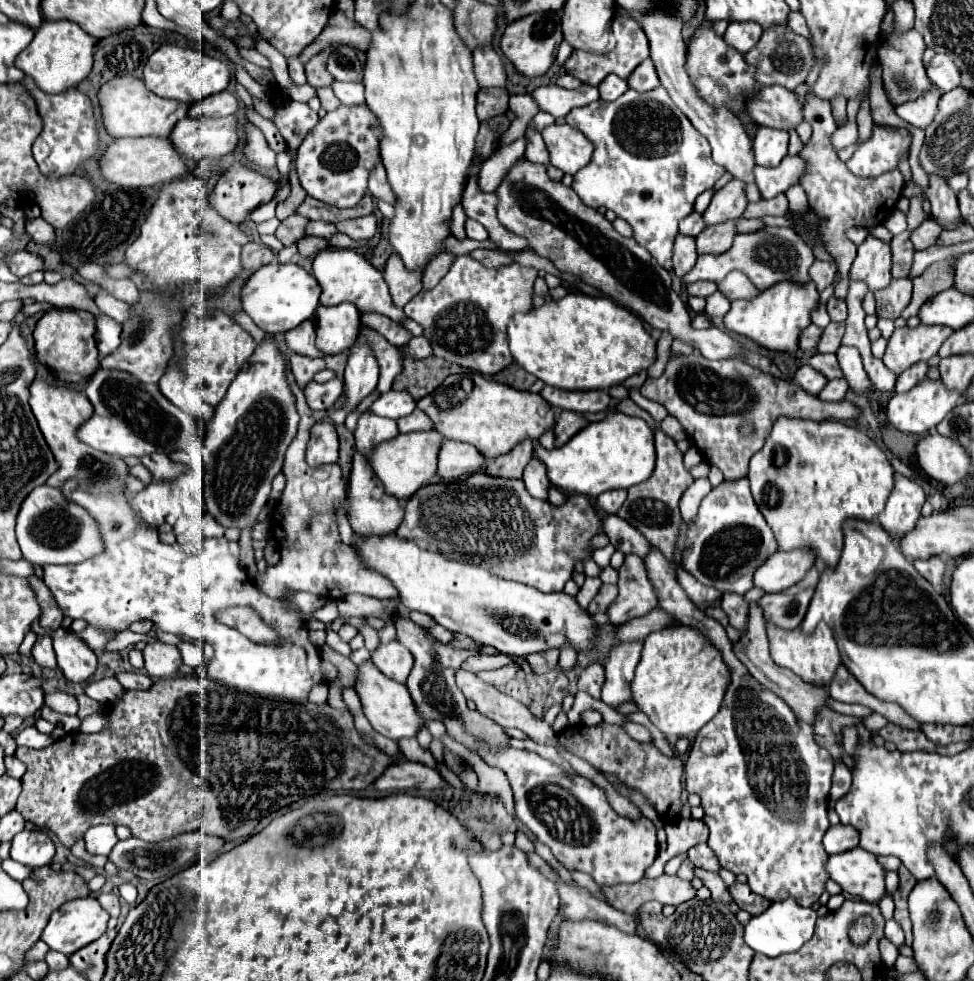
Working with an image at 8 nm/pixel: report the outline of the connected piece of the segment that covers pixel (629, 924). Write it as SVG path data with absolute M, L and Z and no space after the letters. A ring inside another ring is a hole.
M528 854L528 858L532 860L532 864L536 864L548 878L552 878L558 886L560 892L560 910L574 920L596 920L596 922L604 922L604 924L612 924L622 932L628 934L636 934L636 918L618 912L616 908L612 908L606 902L600 902L596 898L592 898L584 888L572 888L568 886L562 878L558 878L552 870L550 864L546 860L542 860L538 854Z

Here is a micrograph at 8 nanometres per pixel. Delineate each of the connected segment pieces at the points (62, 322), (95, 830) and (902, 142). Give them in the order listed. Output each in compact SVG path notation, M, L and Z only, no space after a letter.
M48 310L36 324L34 330L34 350L40 364L48 366L58 380L66 384L86 382L98 370L98 348L94 340L96 324L94 316L84 310Z
M112 824L92 826L84 834L84 840L86 840L86 850L90 854L102 854L102 856L108 856L112 852L112 848L116 846L116 842L118 842Z
M874 124L872 136L856 146L846 166L856 176L880 176L898 168L902 156L910 152L910 142L912 136L906 128Z

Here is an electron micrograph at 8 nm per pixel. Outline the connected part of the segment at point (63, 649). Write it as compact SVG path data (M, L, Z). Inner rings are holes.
M58 628L52 634L58 668L68 682L86 682L96 672L96 654L72 632Z

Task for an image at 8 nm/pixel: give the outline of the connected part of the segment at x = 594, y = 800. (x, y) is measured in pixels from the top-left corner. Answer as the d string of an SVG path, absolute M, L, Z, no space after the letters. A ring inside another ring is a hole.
M482 748L480 756L488 764L506 770L514 790L518 818L552 850L562 866L586 872L602 886L634 884L644 878L644 870L658 854L656 826L652 820L646 816L630 820L616 814L600 786L580 774L568 776L558 764L552 764L534 752L508 748L508 752L496 754Z

